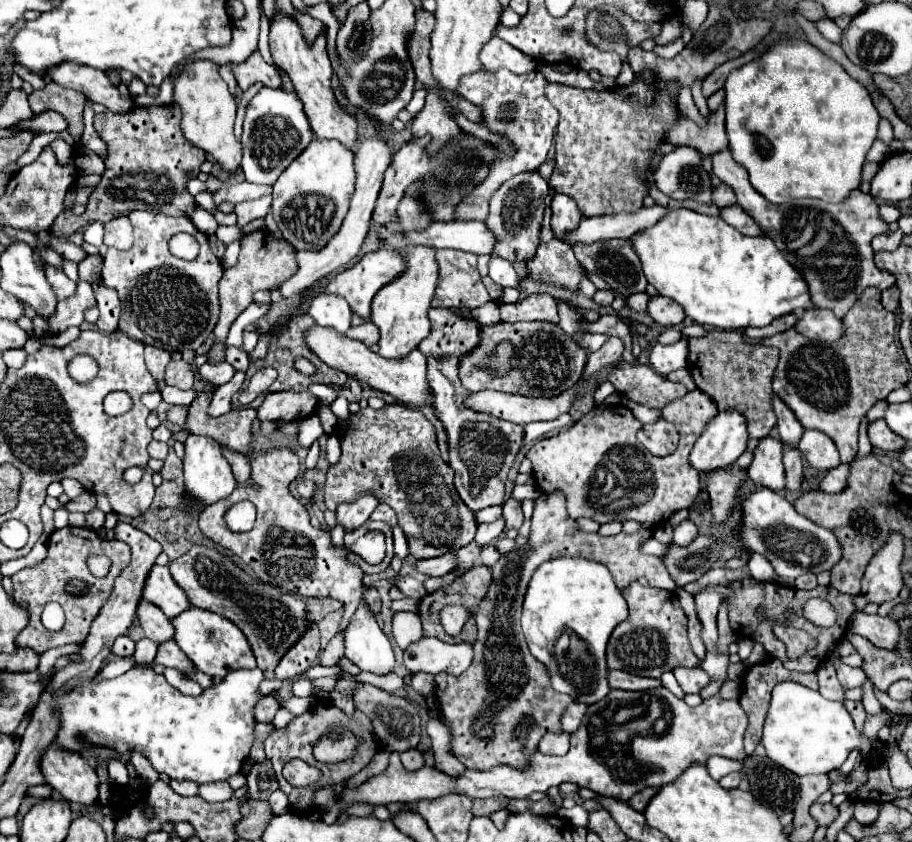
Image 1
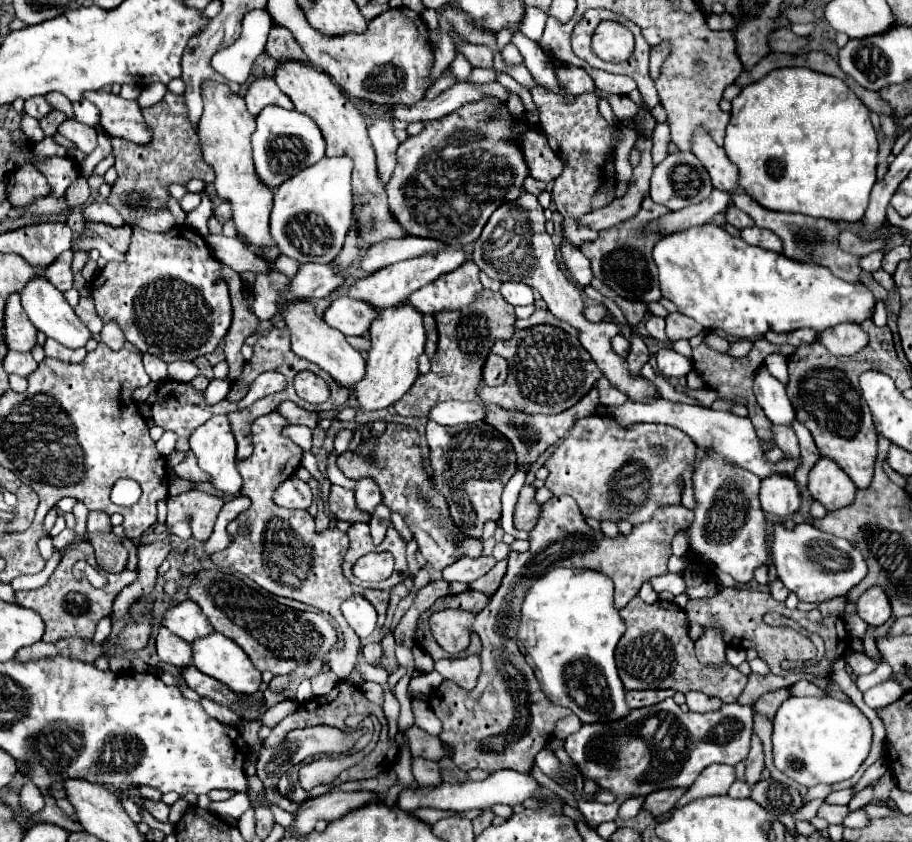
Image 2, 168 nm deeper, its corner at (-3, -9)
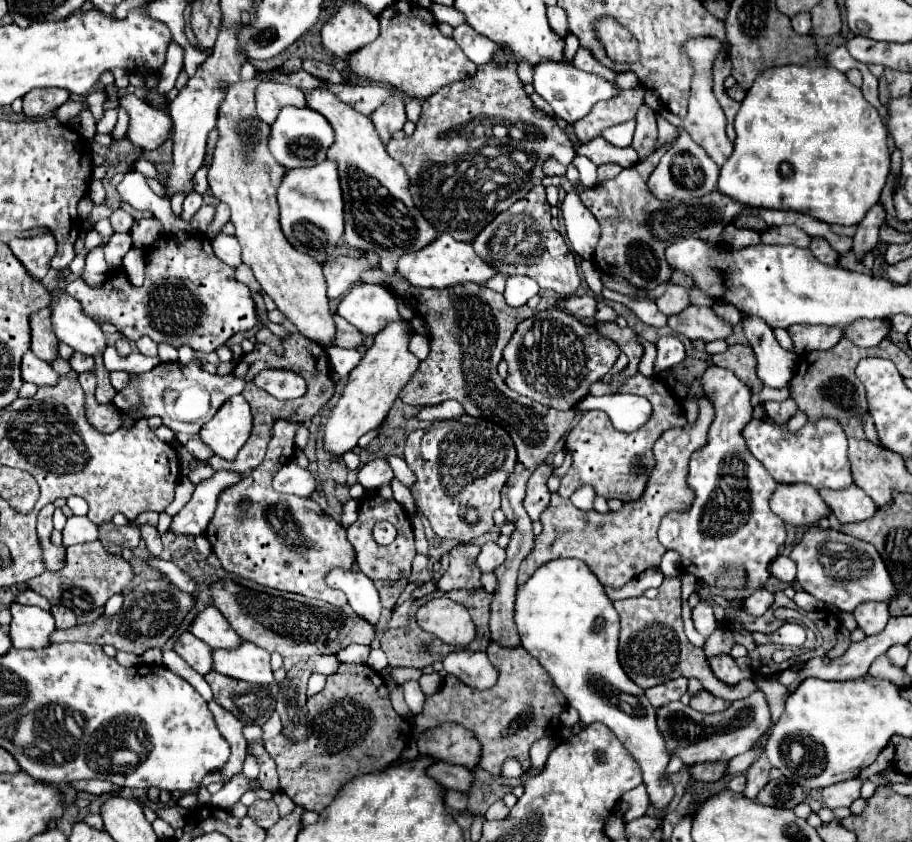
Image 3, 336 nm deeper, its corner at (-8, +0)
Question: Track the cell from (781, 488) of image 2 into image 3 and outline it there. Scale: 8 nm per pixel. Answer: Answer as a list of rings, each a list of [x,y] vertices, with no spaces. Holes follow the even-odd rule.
[[[777,486],[771,498],[771,510],[795,528],[815,526],[819,520],[829,518],[831,510],[813,486]]]

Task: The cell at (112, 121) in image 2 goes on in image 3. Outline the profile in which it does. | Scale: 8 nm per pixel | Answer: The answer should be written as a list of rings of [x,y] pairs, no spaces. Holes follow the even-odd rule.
[[[133,94],[123,96],[121,106],[129,112],[127,138],[135,146],[143,150],[155,150],[171,138],[173,122],[167,112],[145,104]]]

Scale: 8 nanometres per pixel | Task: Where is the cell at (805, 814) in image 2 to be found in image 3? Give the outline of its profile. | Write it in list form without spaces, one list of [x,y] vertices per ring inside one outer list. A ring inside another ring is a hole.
[[[889,744],[879,756],[877,756],[877,760],[867,768],[867,770],[863,770],[861,772],[861,778],[863,780],[867,780],[869,776],[873,776],[873,774],[879,774],[879,772],[883,772],[887,766],[891,766],[891,762],[893,762],[893,752],[895,752],[895,748]]]

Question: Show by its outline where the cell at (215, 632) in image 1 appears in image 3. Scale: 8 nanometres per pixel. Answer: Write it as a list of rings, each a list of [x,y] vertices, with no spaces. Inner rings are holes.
[[[243,642],[235,650],[213,650],[215,654],[215,672],[227,674],[229,678],[243,680],[255,686],[275,684],[269,652],[257,648],[249,642]]]

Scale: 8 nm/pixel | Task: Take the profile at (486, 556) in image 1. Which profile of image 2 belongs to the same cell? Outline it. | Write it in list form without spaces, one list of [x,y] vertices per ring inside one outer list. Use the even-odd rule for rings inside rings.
[[[462,557],[456,563],[448,565],[446,569],[442,569],[442,579],[444,581],[462,581],[462,583],[472,583],[478,577],[486,575],[492,567],[494,567],[496,559],[494,557],[478,557],[478,559],[470,559],[470,557]]]

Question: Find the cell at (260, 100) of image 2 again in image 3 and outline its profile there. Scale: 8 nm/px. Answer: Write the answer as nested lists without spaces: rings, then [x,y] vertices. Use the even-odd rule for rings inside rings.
[[[261,82],[255,90],[255,98],[257,98],[257,114],[269,126],[275,122],[283,106],[297,106],[297,108],[307,106],[305,94],[299,88],[277,82]]]

